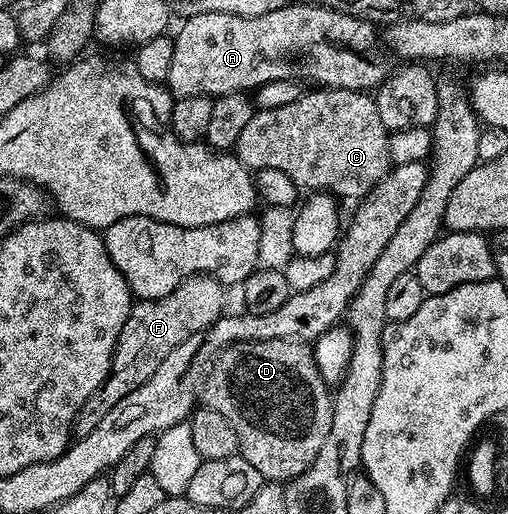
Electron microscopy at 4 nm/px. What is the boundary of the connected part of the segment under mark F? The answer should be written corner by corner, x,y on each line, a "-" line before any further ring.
197,275
186,276
173,291
160,300
139,300
132,303
131,313
125,322
125,326
119,335
119,341
115,347
115,353
111,359
111,372
107,380
94,392
85,402
85,406
80,410
75,421
74,431
79,436
87,436
141,382
149,382
153,378
153,370
165,362
165,357
174,350
176,346
181,346
185,338
193,338
201,330
208,328
213,322
217,322
219,317
224,315
227,304
227,296
224,285
220,284
213,276

